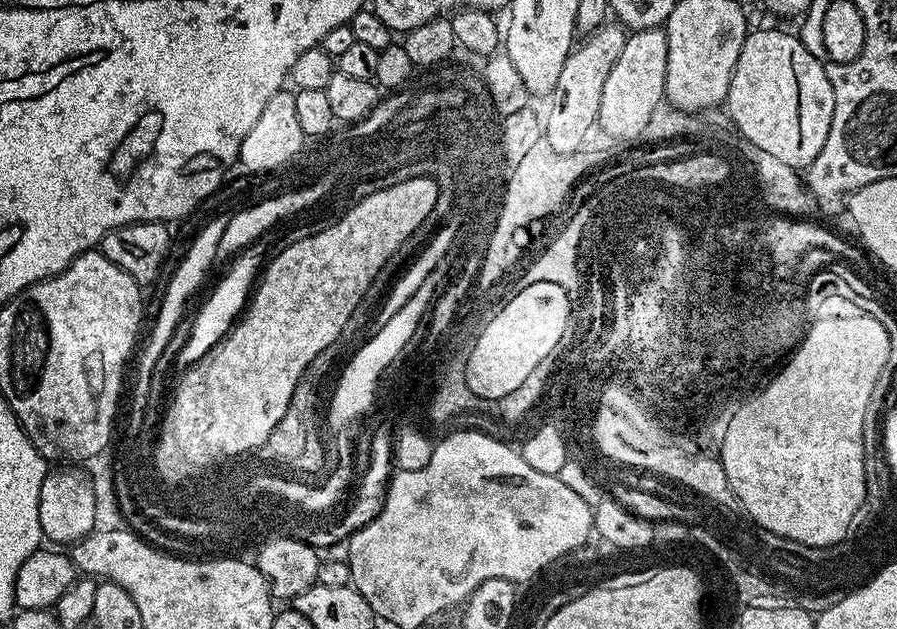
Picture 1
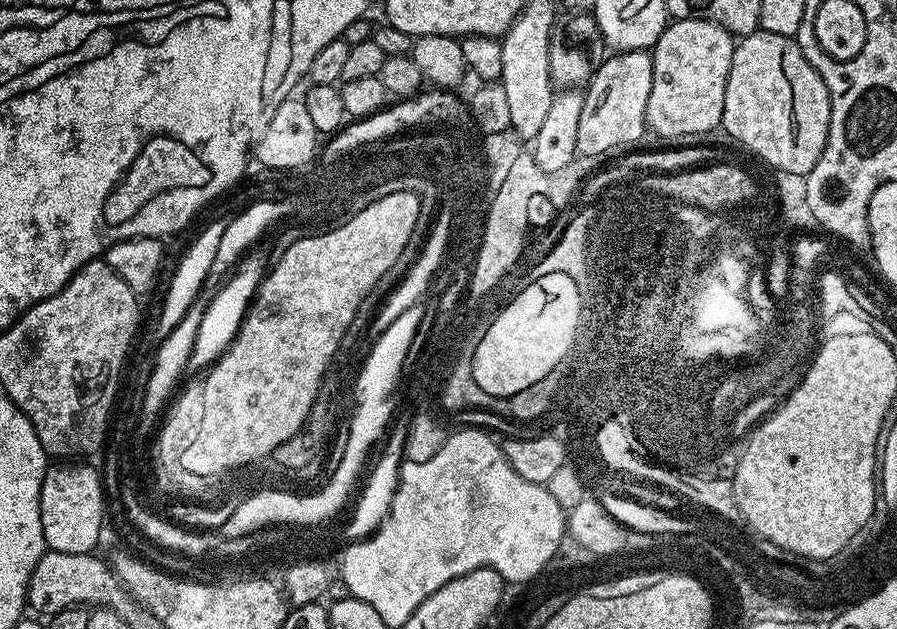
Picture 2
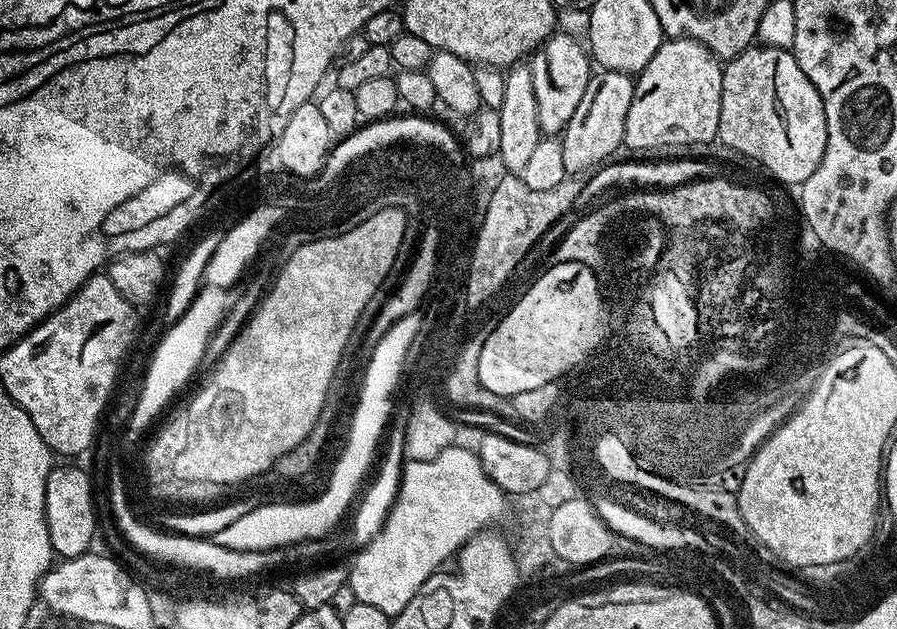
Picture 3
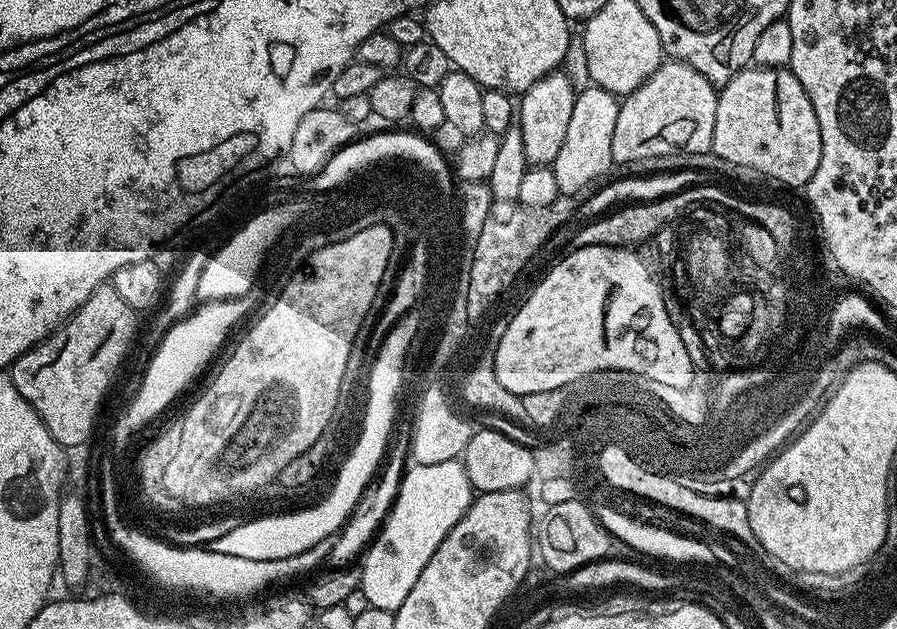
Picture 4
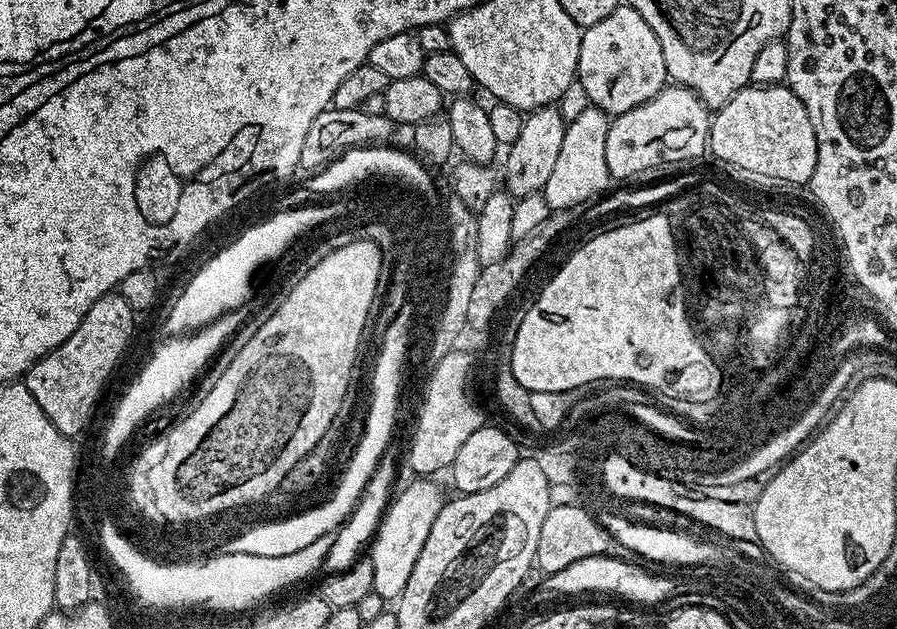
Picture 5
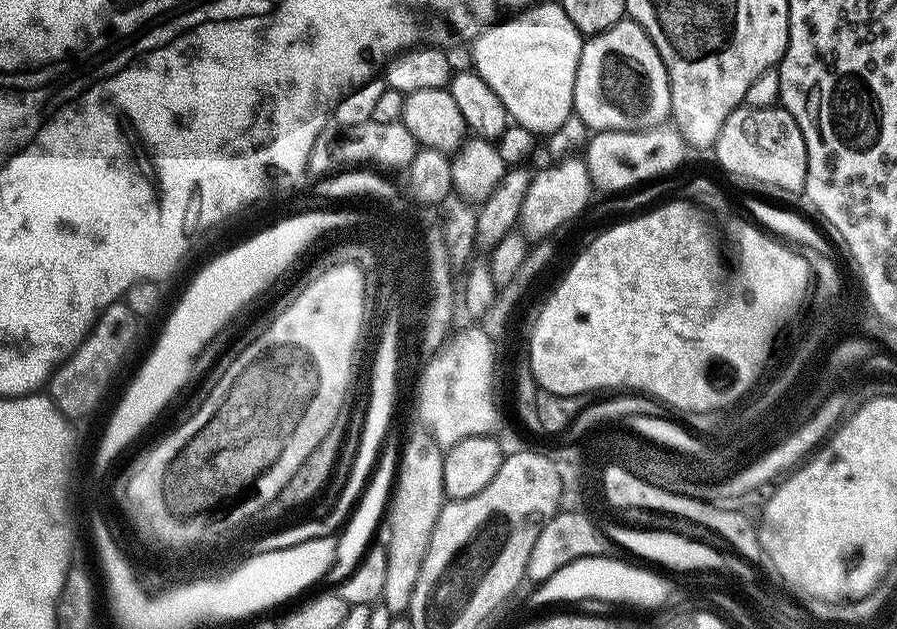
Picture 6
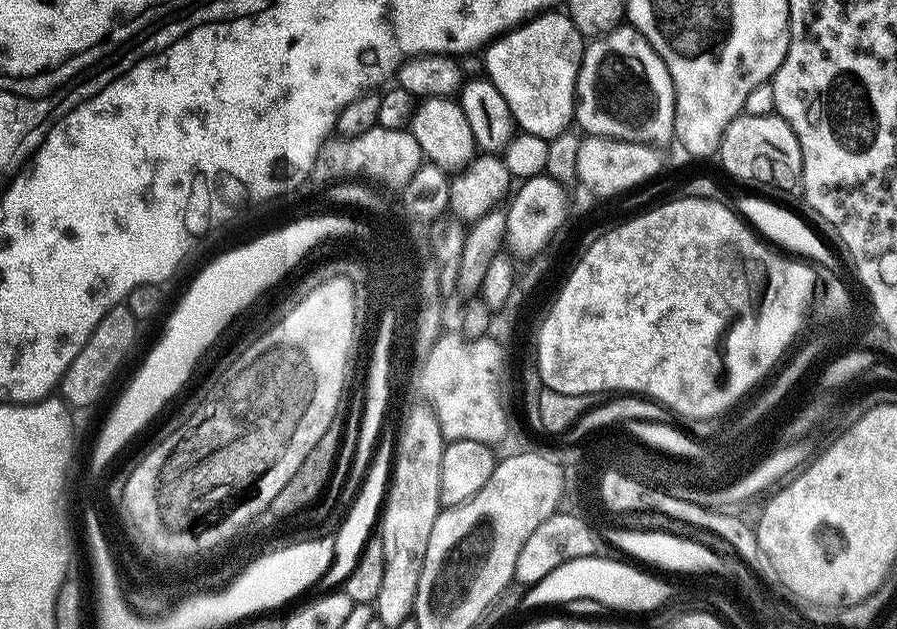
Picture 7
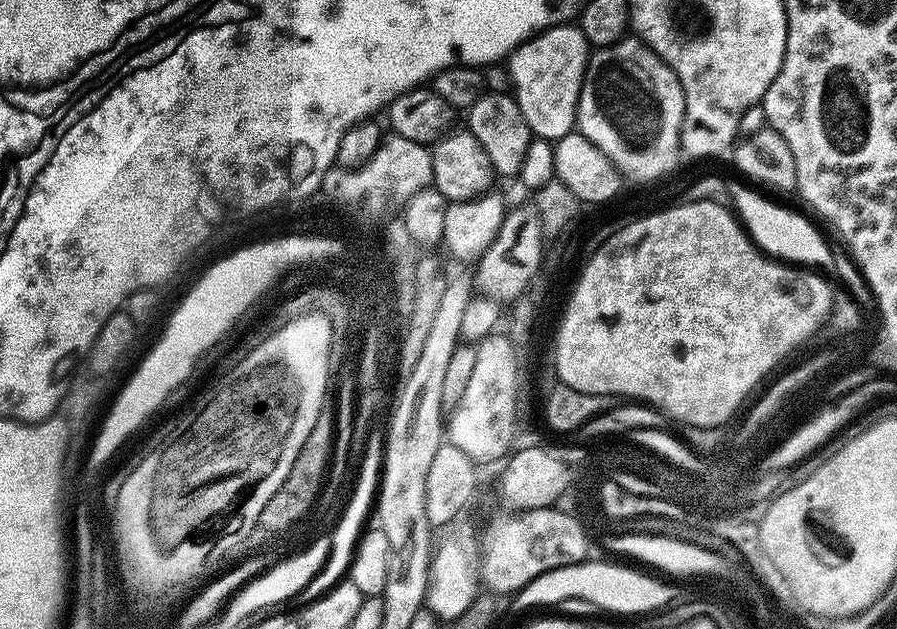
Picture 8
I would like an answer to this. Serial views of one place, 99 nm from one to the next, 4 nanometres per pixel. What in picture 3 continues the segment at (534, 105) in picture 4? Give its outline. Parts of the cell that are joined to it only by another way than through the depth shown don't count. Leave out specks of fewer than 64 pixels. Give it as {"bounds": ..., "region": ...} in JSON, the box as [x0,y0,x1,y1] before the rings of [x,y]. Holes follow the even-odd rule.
{"bounds":[530,31,594,138],"region":[[[553,31],[552,35],[535,49],[536,56],[530,61],[532,81],[534,82],[534,102],[538,102],[538,126],[541,133],[548,138],[556,138],[574,115],[586,86],[594,75],[594,64],[590,52],[583,43],[580,44],[568,32]]]}

